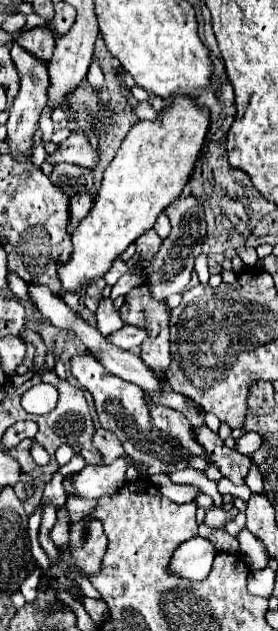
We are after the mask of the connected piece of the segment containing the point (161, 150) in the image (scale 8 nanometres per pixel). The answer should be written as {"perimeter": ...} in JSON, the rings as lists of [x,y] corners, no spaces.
{"perimeter":[[[178,97],[172,103],[168,103],[166,111],[156,119],[156,121],[138,121],[126,139],[122,141],[116,157],[104,171],[102,185],[94,197],[94,207],[86,215],[86,219],[74,229],[72,239],[74,239],[74,251],[72,257],[66,263],[58,263],[58,277],[62,281],[64,291],[84,291],[86,285],[98,277],[104,277],[106,271],[112,267],[112,263],[148,229],[154,227],[158,215],[182,193],[186,187],[194,163],[200,155],[202,143],[208,133],[208,111],[196,107],[190,99]]]}

